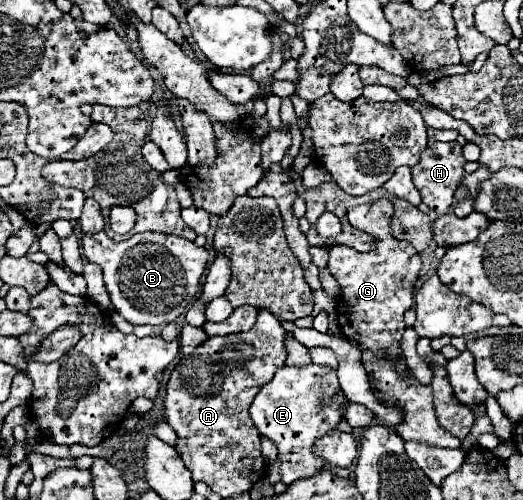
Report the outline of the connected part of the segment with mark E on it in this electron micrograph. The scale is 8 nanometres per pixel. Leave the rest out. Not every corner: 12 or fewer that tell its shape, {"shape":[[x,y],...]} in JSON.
{"shape":[[280,367],[250,405],[284,483],[342,421],[336,369]]}

